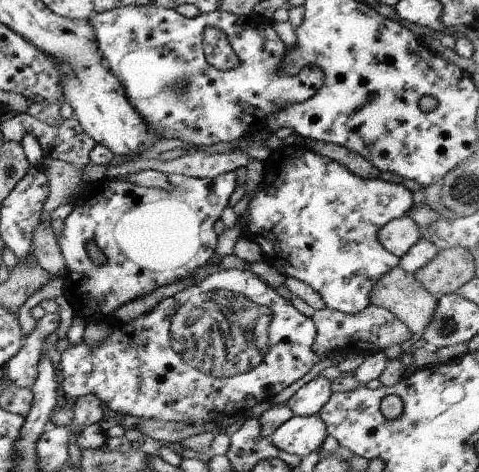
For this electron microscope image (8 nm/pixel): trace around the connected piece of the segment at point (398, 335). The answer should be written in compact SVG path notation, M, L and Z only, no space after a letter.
M369 303L362 311L355 314L344 316L340 311L331 311L328 307L322 307L318 311L314 311L312 319L315 327L315 337L312 343L312 351L316 353L318 360L328 352L336 355L346 355L354 353L356 355L372 355L376 351L387 352L390 346L399 346L403 341L411 341L416 338L402 323L383 307L376 307L373 303Z

